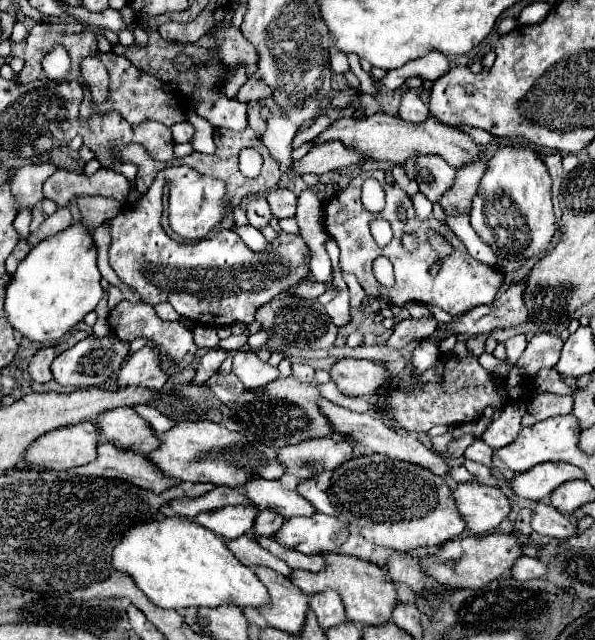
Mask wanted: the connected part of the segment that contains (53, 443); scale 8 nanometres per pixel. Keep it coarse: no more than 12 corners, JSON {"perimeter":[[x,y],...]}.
{"perimeter":[[97,424],[43,434],[29,446],[29,464],[69,470],[93,462]]}

